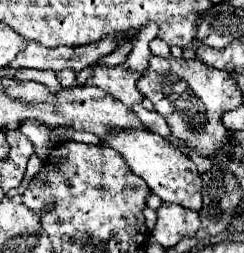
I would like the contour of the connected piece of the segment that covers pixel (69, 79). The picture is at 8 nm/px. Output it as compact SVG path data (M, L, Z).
M64 69L56 73L57 78L63 89L71 89L77 87L76 74L71 69Z

